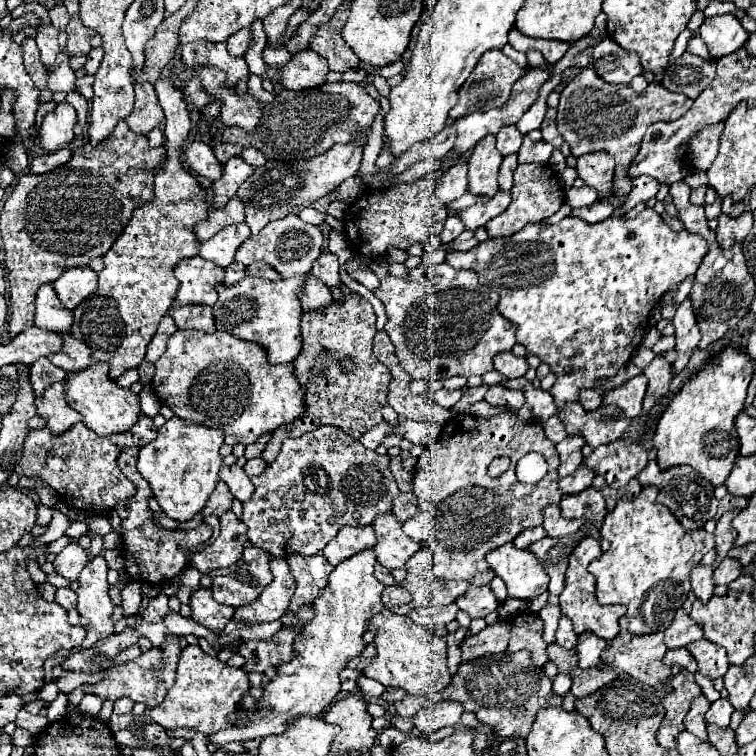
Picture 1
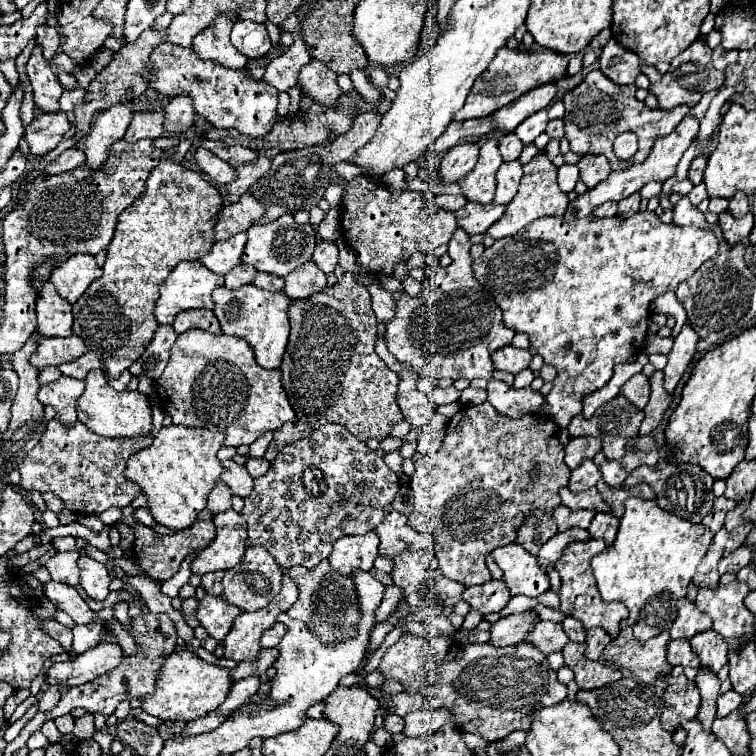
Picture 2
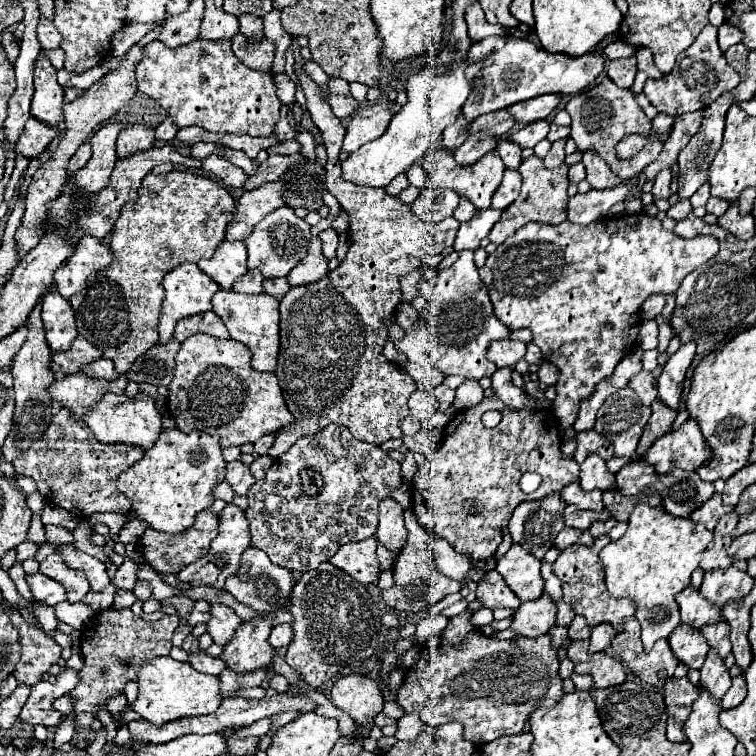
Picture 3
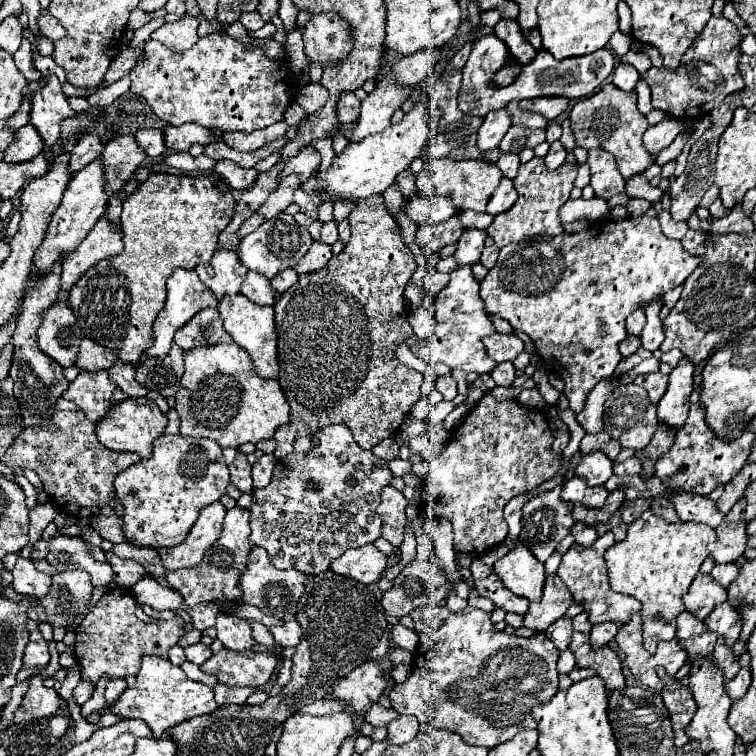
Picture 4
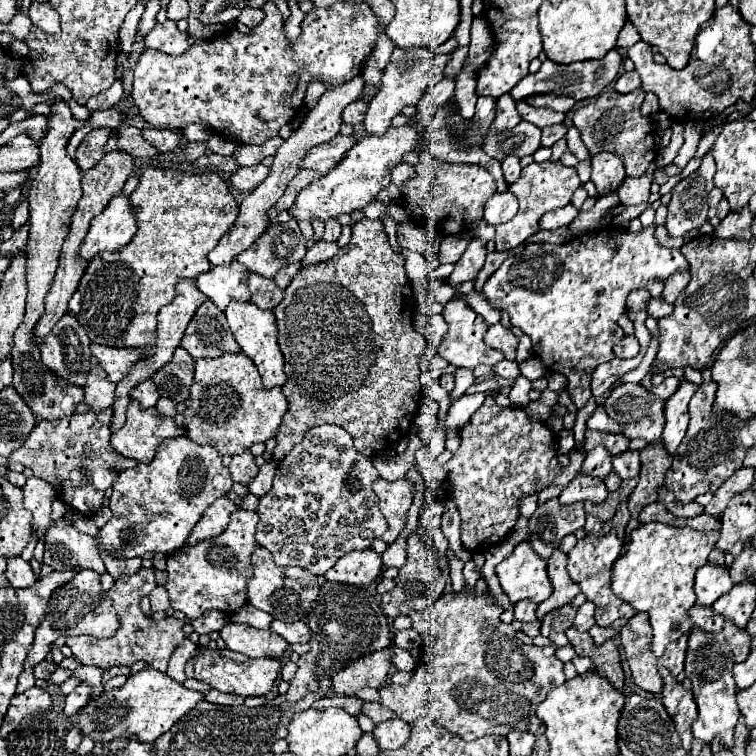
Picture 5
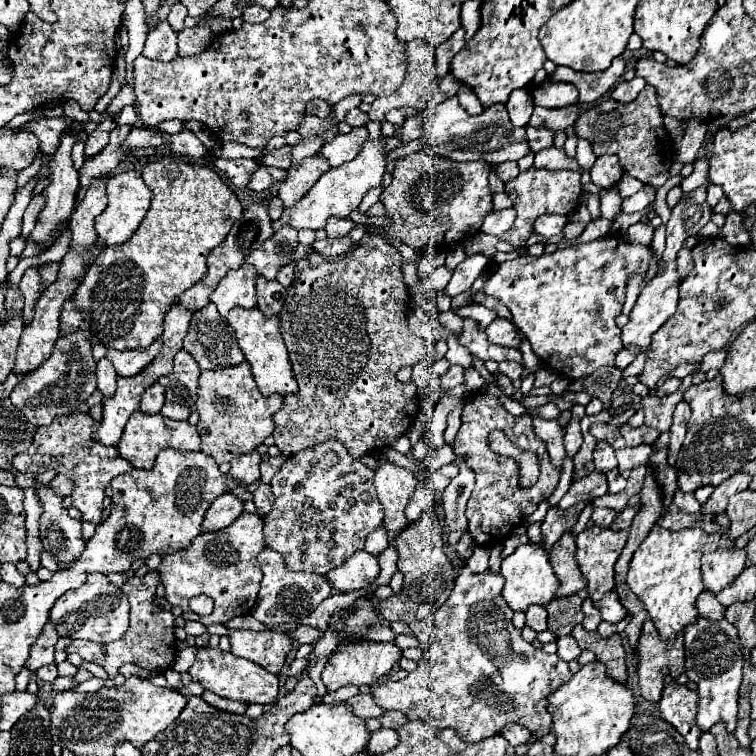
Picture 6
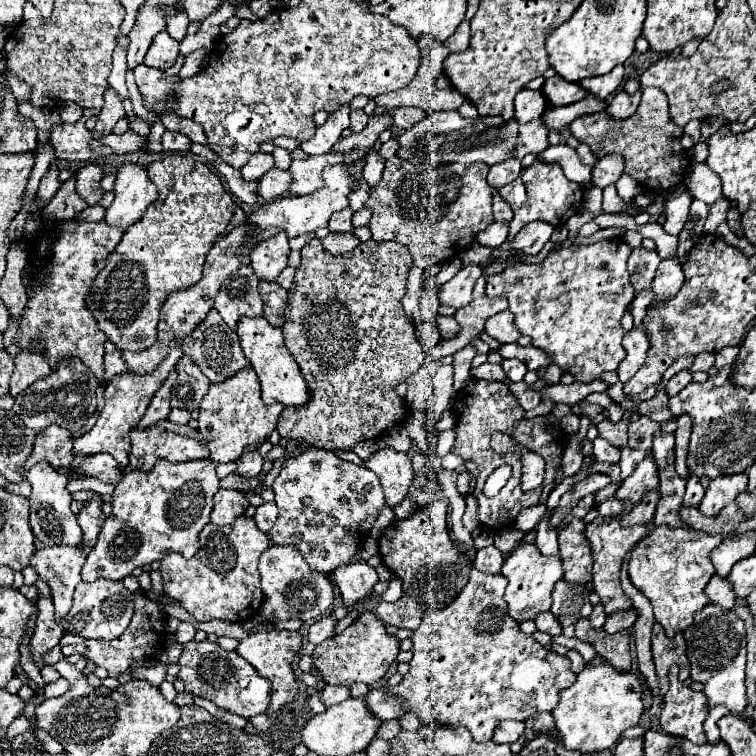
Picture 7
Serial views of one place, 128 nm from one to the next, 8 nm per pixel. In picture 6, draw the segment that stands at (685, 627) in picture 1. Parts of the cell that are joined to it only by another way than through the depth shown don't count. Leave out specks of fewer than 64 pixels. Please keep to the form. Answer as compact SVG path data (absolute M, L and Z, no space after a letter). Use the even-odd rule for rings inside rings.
M728 548L728 550L712 550L702 556L702 576L704 586L712 594L718 594L726 586L734 582L746 562L746 552Z

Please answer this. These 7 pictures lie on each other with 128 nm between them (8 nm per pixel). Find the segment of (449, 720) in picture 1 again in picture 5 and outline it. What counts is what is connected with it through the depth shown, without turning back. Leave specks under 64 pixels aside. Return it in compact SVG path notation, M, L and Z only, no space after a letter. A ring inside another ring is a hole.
M392 718L382 724L376 724L372 734L374 734L380 750L396 750L396 748L404 746L406 740L410 738L410 724L400 718Z

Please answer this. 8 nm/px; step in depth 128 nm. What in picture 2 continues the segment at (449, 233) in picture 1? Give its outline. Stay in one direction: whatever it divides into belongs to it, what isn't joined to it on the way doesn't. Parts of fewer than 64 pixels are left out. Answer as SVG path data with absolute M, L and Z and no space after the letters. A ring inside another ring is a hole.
M458 228L454 238L448 244L448 254L452 258L452 264L448 268L442 266L430 266L426 268L426 280L422 294L418 298L408 296L402 292L402 296L396 300L396 316L386 326L386 344L388 350L404 364L410 364L418 376L436 376L436 378L490 378L494 372L494 364L490 360L492 352L496 352L502 346L508 346L514 338L514 330L506 328L502 322L502 312L494 302L494 296L474 278L472 272L472 258L470 258L470 236Z

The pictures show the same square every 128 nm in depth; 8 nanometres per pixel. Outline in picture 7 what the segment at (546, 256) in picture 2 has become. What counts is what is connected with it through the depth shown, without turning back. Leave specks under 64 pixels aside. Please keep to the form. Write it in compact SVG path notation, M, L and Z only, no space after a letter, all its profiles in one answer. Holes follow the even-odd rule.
M602 240L588 246L562 248L550 254L550 258L544 260L542 264L518 262L502 274L489 276L486 294L490 298L495 296L506 298L520 332L530 336L536 348L548 352L548 356L564 372L576 376L578 382L592 382L602 372L616 370L626 356L620 344L624 336L620 318L624 316L624 312L628 310L628 304L632 302L632 284L628 280L628 270L626 270L630 252L632 248L628 248L628 244L622 240Z

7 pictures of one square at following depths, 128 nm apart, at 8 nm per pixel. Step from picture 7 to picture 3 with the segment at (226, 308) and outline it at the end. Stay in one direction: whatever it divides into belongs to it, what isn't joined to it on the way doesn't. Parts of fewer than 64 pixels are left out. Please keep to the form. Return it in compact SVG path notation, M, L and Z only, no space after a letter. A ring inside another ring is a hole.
M222 242L214 256L200 260L198 268L208 274L222 290L232 290L232 284L248 272L246 268L246 246L244 242Z

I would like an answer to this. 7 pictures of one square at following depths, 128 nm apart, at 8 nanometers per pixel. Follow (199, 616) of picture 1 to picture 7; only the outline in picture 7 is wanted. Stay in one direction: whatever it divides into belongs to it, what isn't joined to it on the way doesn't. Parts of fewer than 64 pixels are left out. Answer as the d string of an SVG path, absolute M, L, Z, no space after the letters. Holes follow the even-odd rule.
M262 630L262 632L256 632L256 634L250 634L248 638L240 640L236 652L248 660L256 672L260 676L264 676L266 680L272 682L272 702L266 710L268 716L274 716L276 712L280 712L282 708L286 708L286 704L290 704L294 700L294 696L298 694L298 680L294 676L294 670L292 670L292 662L298 654L302 646L302 638L298 632L288 632L288 630Z

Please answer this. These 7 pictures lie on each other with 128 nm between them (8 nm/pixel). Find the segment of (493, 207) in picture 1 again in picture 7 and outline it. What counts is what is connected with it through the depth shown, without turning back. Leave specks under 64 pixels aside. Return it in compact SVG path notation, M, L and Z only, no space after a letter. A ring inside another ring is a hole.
M472 264L472 266L464 266L450 282L442 284L438 288L438 300L444 306L452 306L452 308L464 308L466 304L470 304L472 300L472 290L476 280L482 276L480 266Z

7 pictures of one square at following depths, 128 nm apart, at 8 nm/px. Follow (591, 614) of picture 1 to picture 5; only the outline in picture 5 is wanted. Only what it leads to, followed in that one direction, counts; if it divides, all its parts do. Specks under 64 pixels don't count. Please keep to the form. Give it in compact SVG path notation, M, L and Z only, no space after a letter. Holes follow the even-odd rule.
M608 532L604 536L588 534L580 538L578 544L568 552L568 574L572 580L576 580L576 584L580 584L586 598L596 604L598 626L610 626L618 618L632 618L636 614L636 610L630 604L618 600L610 588L610 570L614 560L620 556L620 550L622 550L622 540L616 536L616 532Z

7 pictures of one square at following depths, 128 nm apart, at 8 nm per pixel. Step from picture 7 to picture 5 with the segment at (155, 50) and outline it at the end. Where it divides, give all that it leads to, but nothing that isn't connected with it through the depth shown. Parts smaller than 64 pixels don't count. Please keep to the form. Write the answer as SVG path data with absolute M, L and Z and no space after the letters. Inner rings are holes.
M166 20L164 24L156 24L148 32L144 42L146 42L146 48L152 48L152 50L158 50L164 54L172 54L172 56L178 56L188 48L186 34L180 32L176 28L176 22L172 22L172 20Z

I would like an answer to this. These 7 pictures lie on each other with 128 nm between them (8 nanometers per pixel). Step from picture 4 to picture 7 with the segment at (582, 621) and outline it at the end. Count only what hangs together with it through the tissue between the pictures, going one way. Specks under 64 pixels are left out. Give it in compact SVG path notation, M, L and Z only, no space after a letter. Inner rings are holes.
M596 604L588 620L590 620L590 624L592 624L594 628L602 628L602 626L604 626L604 620L606 620L606 612L604 612L604 606L602 606L602 604Z

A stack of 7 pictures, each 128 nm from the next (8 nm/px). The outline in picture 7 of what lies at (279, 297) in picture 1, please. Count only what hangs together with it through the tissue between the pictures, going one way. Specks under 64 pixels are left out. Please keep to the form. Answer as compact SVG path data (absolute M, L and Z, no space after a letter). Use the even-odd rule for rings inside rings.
M258 316L254 320L242 318L238 324L238 336L240 336L240 346L244 350L244 356L250 360L252 368L258 374L264 404L270 406L270 404L280 402L288 408L288 406L302 406L310 400L306 380L304 380L298 364L296 364L296 360L292 358L292 354L284 346L284 336L282 336L280 328L270 326L264 316Z

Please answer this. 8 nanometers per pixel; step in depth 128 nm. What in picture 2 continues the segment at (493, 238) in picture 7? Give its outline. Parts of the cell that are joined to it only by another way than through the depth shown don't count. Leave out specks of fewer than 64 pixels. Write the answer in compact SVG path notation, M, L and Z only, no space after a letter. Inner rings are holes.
M518 160L516 162L504 162L498 170L498 176L496 176L498 188L496 188L494 202L506 206L516 196L520 178L522 178L522 164Z

